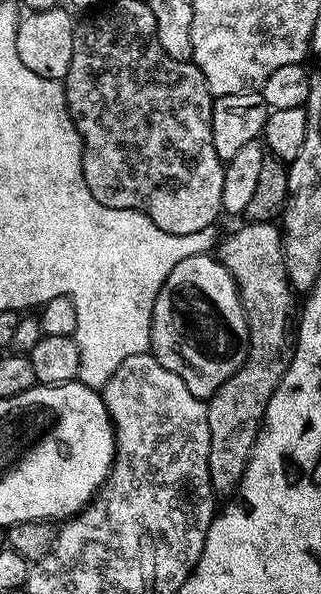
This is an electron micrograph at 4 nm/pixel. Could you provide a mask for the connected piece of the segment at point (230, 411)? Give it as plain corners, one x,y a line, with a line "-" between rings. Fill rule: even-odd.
249,222
244,225
234,234
229,234
226,238
224,235
219,242
221,263
225,265
227,272
231,272
241,297
241,306
245,310
245,319
249,325
249,351
240,368
207,399
209,408
207,424
211,428
209,483
218,495
225,493
228,495
236,491
245,465
249,462
249,454
257,442
257,431
262,429
267,404
287,372
291,351
295,346
295,310
293,314
295,291
289,282
285,267
282,231
273,222

